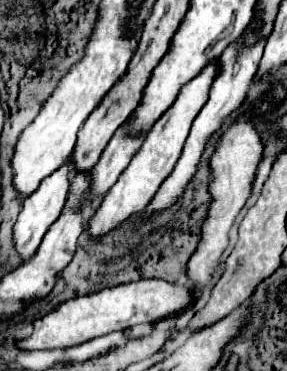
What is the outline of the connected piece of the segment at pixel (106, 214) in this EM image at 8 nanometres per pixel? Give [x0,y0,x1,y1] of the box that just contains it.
[88,61,218,237]

